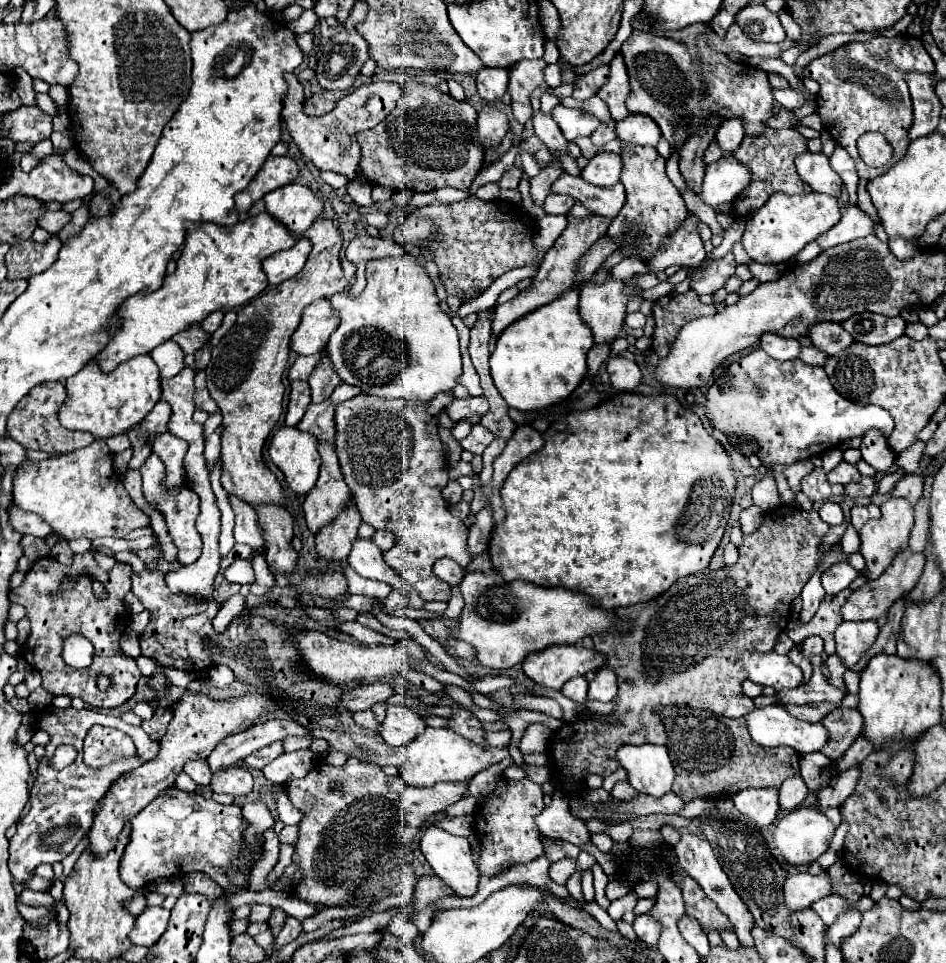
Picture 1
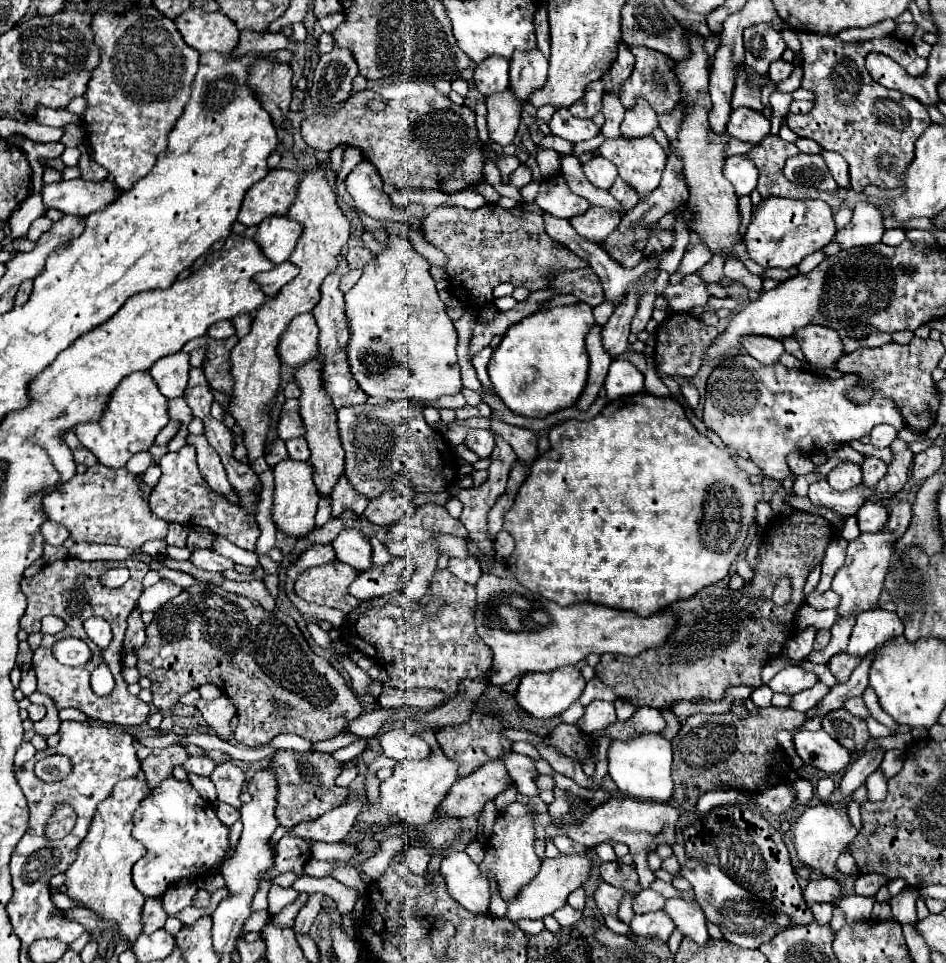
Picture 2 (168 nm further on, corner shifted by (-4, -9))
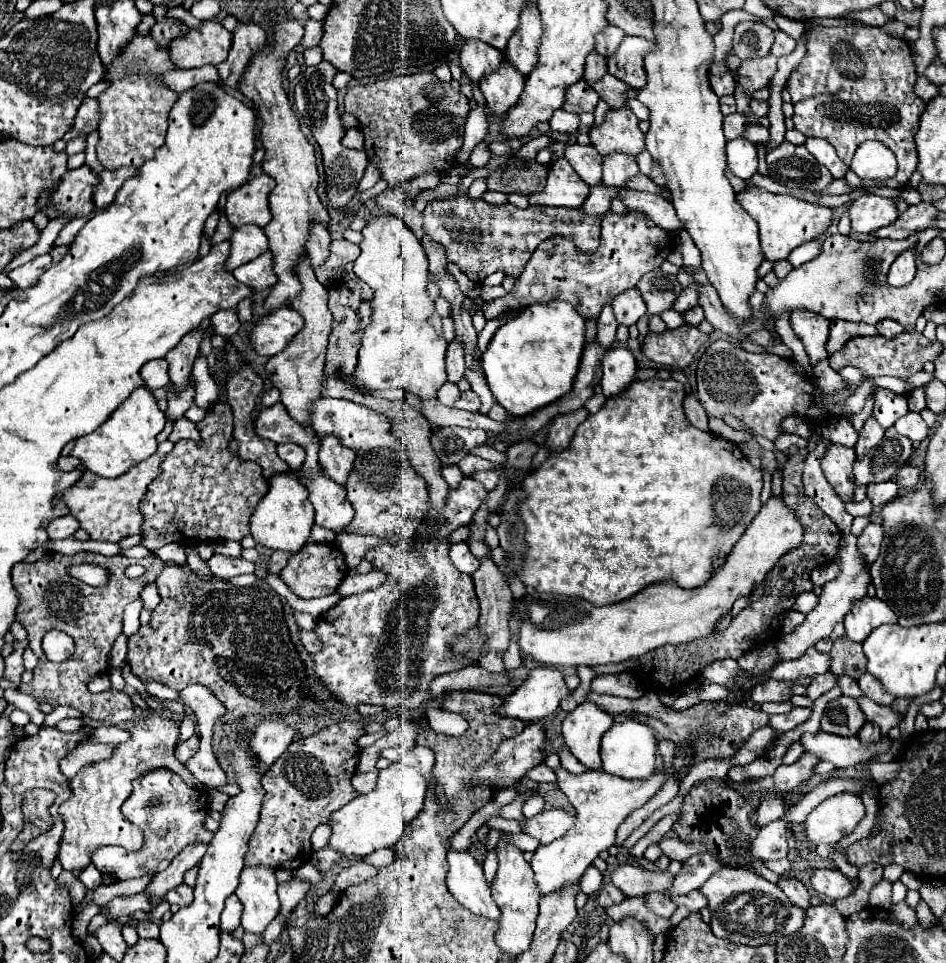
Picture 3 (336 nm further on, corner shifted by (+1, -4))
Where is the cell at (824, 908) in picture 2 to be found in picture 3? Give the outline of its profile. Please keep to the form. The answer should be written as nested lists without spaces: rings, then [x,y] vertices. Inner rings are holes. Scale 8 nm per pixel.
[[[782,877],[776,885],[786,893],[786,897],[788,897],[794,905],[804,907],[804,909],[810,907],[810,903],[808,903],[808,901],[810,901],[810,893],[808,893],[808,889],[806,889],[798,879]]]

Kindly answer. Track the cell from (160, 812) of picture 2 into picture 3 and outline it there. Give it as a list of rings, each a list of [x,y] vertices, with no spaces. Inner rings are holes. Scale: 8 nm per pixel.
[[[152,769],[140,775],[134,783],[132,795],[122,803],[120,811],[130,823],[138,825],[144,835],[144,847],[140,851],[124,851],[122,847],[100,847],[92,853],[92,863],[100,873],[116,875],[118,879],[142,877],[148,871],[160,873],[172,859],[190,843],[208,843],[212,833],[202,827],[206,819],[206,803],[200,803],[202,795],[198,789],[188,787],[180,775],[168,769]]]

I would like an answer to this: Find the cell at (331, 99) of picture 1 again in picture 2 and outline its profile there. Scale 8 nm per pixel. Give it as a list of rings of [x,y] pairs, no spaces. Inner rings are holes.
[[[399,80],[385,86],[375,86],[363,92],[353,92],[347,102],[343,102],[337,112],[331,114],[313,114],[301,122],[301,136],[317,152],[329,152],[337,144],[349,144],[363,152],[363,156],[377,166],[385,184],[395,188],[421,188],[421,190],[439,190],[453,194],[467,190],[473,184],[483,180],[483,144],[475,126],[475,112],[467,106],[453,104],[445,94],[435,90],[433,84],[421,80]],[[369,98],[385,98],[387,108],[381,112],[371,112],[367,108]]]

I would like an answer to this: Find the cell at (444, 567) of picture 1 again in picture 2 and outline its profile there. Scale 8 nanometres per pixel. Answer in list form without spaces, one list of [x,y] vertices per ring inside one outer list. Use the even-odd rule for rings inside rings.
[[[469,558],[469,560],[449,560],[449,572],[453,572],[453,576],[457,576],[459,580],[463,580],[467,584],[477,584],[479,576],[483,574],[475,558]]]

